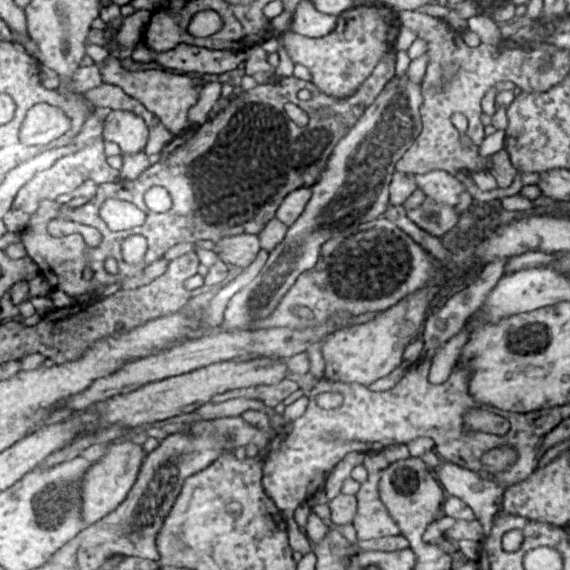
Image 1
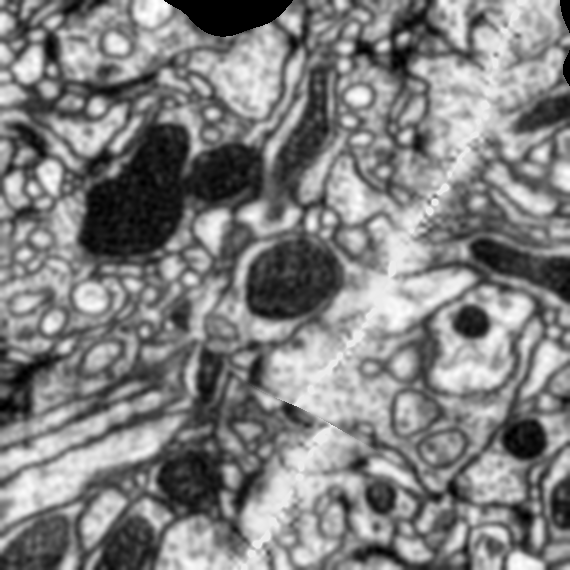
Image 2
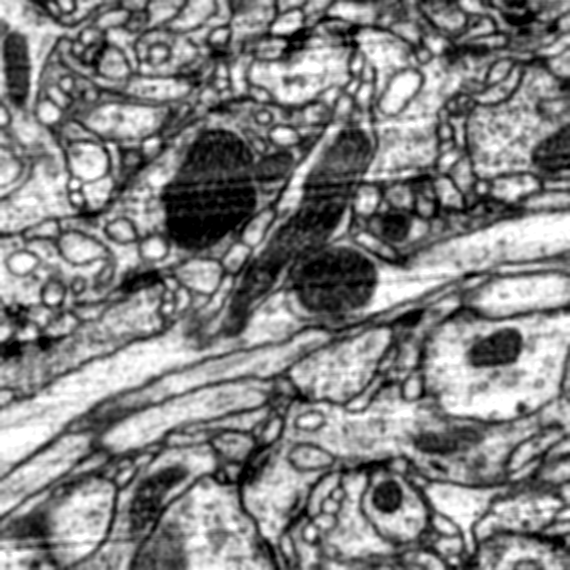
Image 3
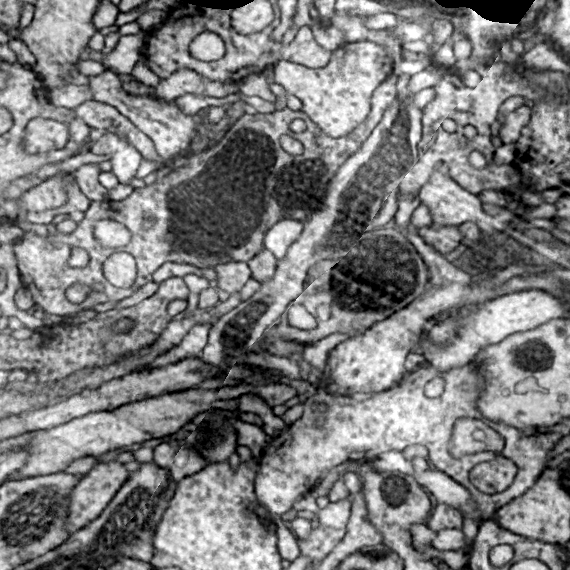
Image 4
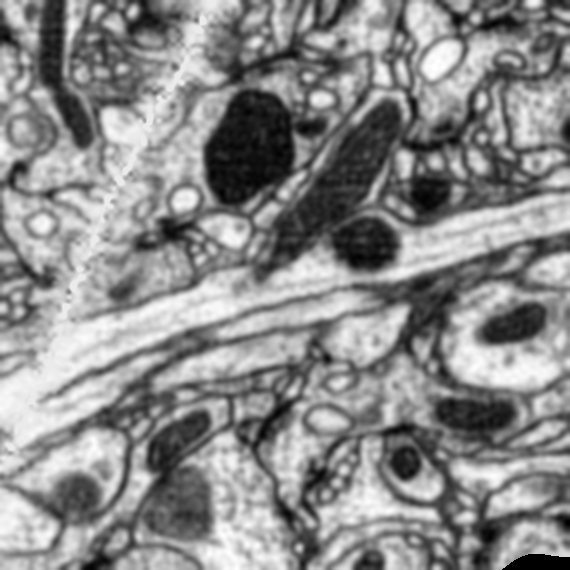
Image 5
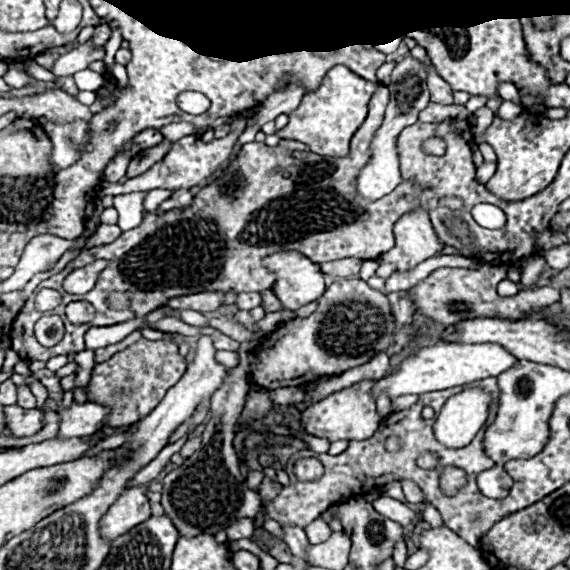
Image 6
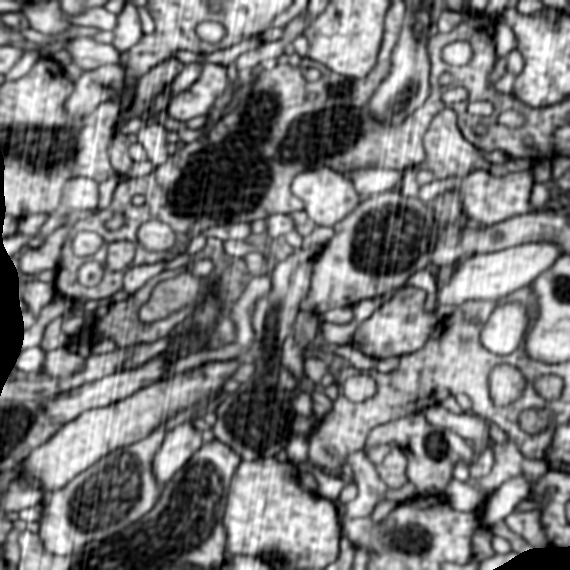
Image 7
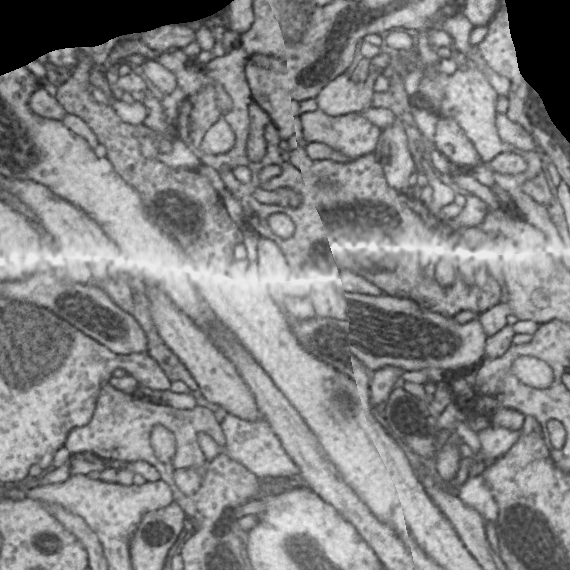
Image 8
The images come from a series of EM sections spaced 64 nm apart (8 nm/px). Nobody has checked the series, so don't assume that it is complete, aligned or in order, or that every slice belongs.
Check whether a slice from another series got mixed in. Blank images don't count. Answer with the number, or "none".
none

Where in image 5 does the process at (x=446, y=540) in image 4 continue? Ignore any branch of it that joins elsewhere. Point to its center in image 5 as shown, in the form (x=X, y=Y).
(x=466, y=518)

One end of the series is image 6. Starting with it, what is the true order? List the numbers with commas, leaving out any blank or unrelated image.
6, 7, 2, 4, 1, 3, 5, 8

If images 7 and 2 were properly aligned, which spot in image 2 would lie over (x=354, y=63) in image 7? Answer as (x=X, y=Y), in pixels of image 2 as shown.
(x=256, y=106)

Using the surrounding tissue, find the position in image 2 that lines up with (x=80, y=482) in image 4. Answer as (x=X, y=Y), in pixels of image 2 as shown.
(x=77, y=514)

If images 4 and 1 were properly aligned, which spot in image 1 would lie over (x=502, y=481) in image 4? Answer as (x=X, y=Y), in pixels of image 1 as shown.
(x=508, y=465)

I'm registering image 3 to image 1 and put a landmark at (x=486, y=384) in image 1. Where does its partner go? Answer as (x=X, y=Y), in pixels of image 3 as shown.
(x=460, y=396)

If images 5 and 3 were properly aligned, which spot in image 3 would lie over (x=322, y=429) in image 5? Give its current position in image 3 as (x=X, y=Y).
(x=304, y=467)

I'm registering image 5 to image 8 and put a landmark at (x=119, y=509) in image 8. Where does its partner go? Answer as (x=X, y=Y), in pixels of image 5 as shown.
(x=369, y=487)

